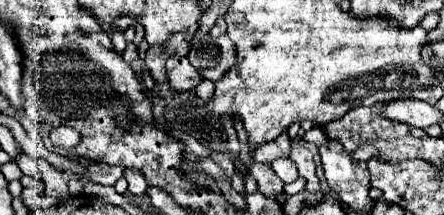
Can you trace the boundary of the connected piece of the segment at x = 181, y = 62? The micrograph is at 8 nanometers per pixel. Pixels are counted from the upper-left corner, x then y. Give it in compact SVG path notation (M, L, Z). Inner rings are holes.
M180 55L168 57L166 69L168 69L168 81L170 81L172 89L176 89L176 91L194 89L202 81L198 69L192 67L186 57L180 57Z

